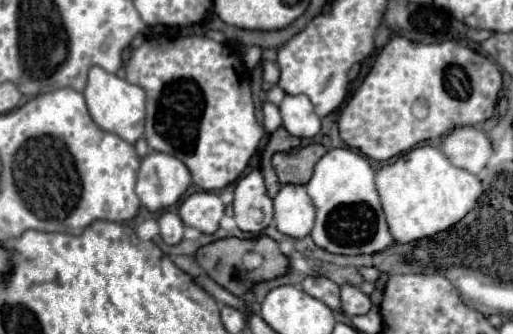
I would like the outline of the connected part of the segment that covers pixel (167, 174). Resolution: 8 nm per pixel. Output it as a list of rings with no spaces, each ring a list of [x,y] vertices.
[[[149,151],[141,159],[135,191],[151,213],[175,205],[189,185],[191,173],[181,159],[161,151]]]

